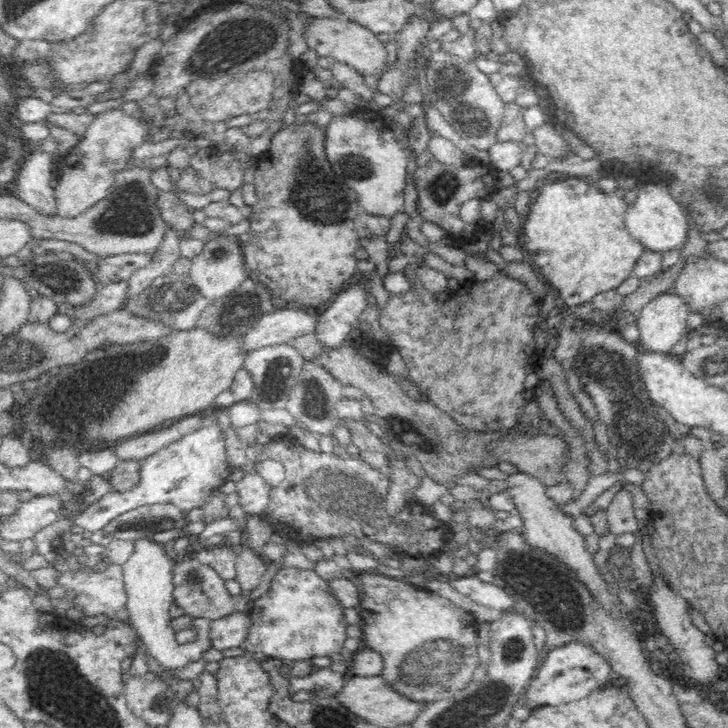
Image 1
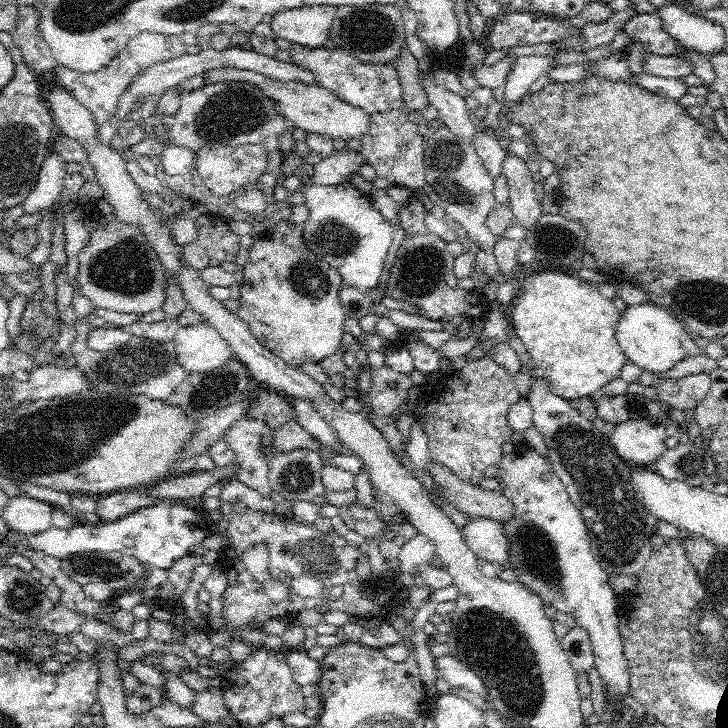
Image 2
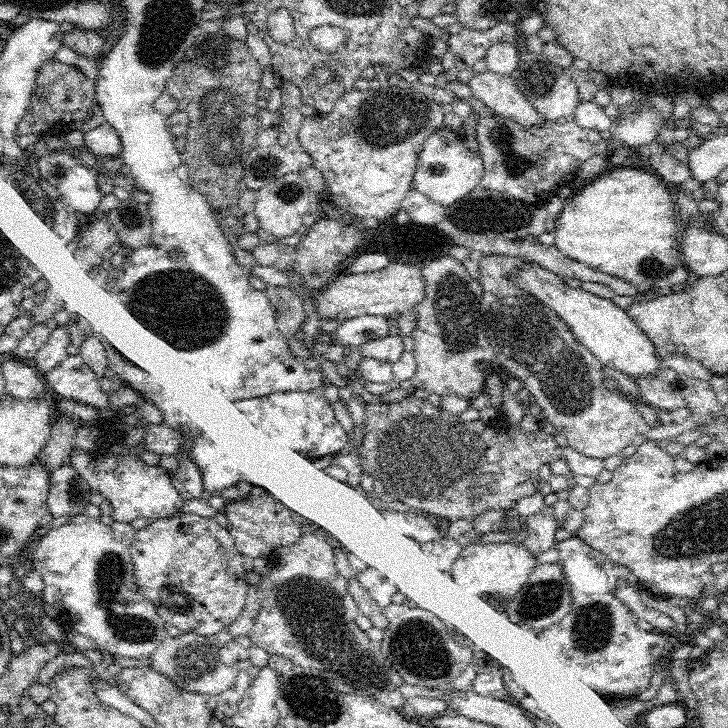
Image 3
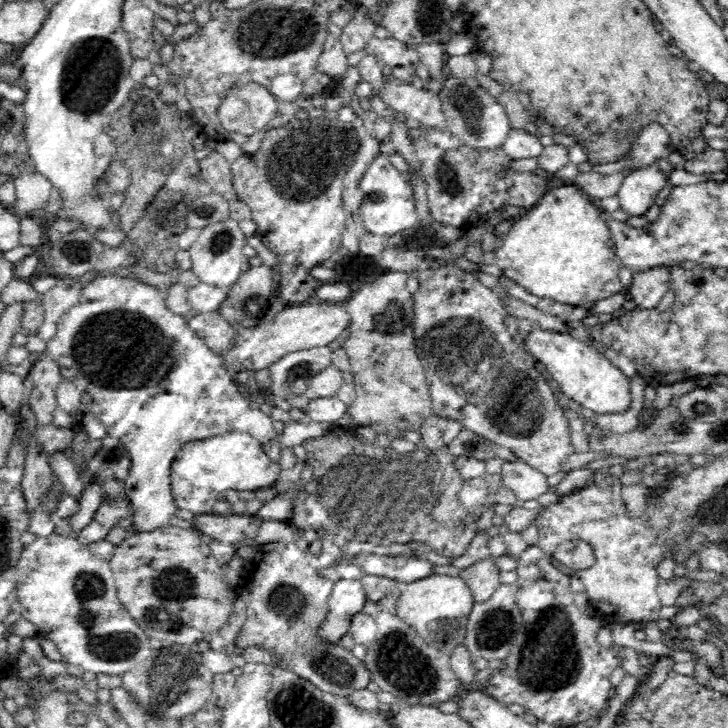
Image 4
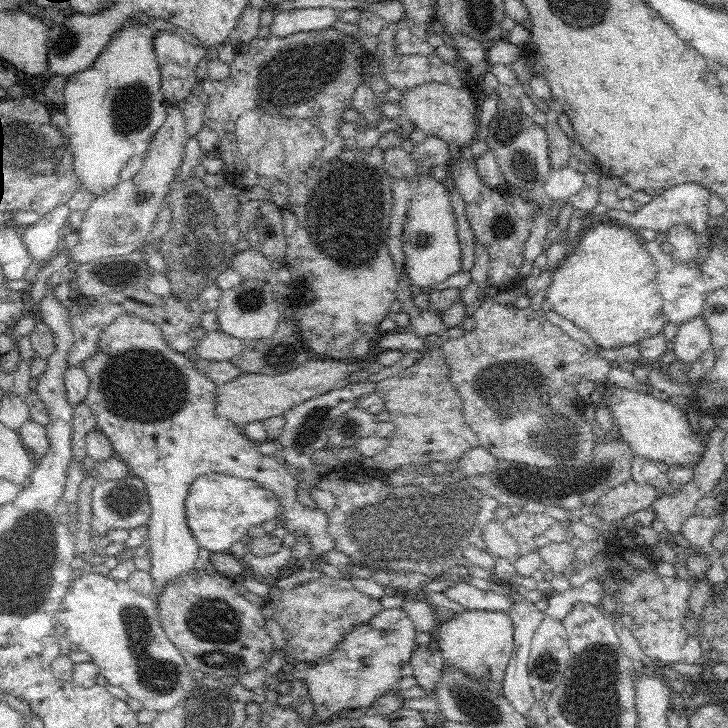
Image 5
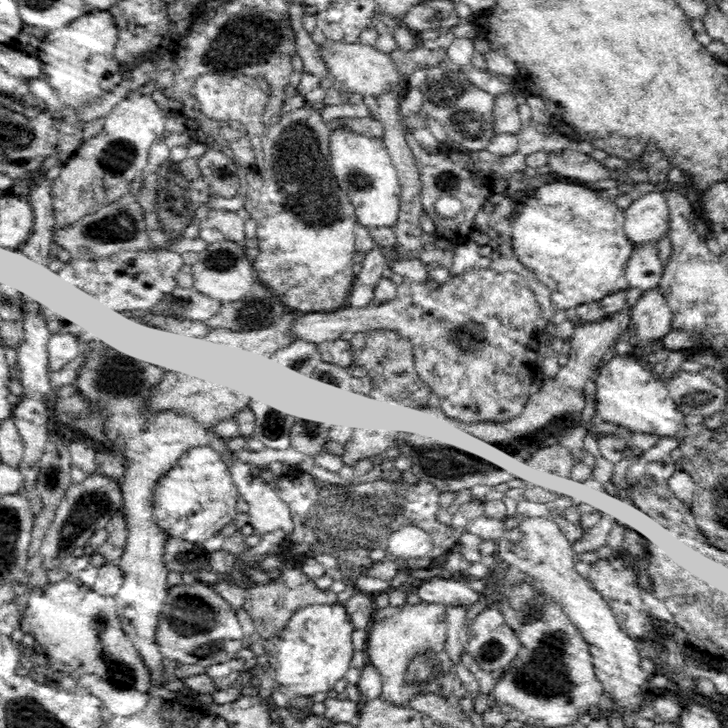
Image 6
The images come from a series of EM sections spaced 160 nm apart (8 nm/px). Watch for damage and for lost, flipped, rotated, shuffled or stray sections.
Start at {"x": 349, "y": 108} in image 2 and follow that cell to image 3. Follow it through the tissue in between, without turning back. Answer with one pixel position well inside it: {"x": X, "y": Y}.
{"x": 500, "y": 93}

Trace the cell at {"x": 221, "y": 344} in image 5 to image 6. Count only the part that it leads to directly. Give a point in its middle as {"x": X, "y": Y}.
{"x": 188, "y": 304}

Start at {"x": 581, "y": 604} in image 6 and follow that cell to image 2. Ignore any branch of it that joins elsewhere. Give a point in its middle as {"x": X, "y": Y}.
{"x": 485, "y": 537}

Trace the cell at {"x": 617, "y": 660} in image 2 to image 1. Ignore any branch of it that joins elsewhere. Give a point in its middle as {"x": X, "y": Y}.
{"x": 697, "y": 659}

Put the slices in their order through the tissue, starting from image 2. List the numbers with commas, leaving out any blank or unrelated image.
2, 1, 6, 5, 4, 3

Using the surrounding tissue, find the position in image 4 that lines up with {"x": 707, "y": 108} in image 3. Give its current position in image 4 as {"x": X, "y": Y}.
{"x": 641, "y": 125}

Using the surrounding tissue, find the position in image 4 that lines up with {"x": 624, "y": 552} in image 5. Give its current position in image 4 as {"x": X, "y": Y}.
{"x": 582, "y": 512}

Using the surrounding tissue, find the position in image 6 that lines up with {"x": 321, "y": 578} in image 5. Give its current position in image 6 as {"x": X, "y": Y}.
{"x": 289, "y": 564}

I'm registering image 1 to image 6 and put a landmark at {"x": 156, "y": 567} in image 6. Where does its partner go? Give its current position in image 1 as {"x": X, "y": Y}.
{"x": 158, "y": 532}

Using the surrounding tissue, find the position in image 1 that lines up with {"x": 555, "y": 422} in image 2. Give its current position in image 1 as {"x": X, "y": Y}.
{"x": 573, "y": 337}

